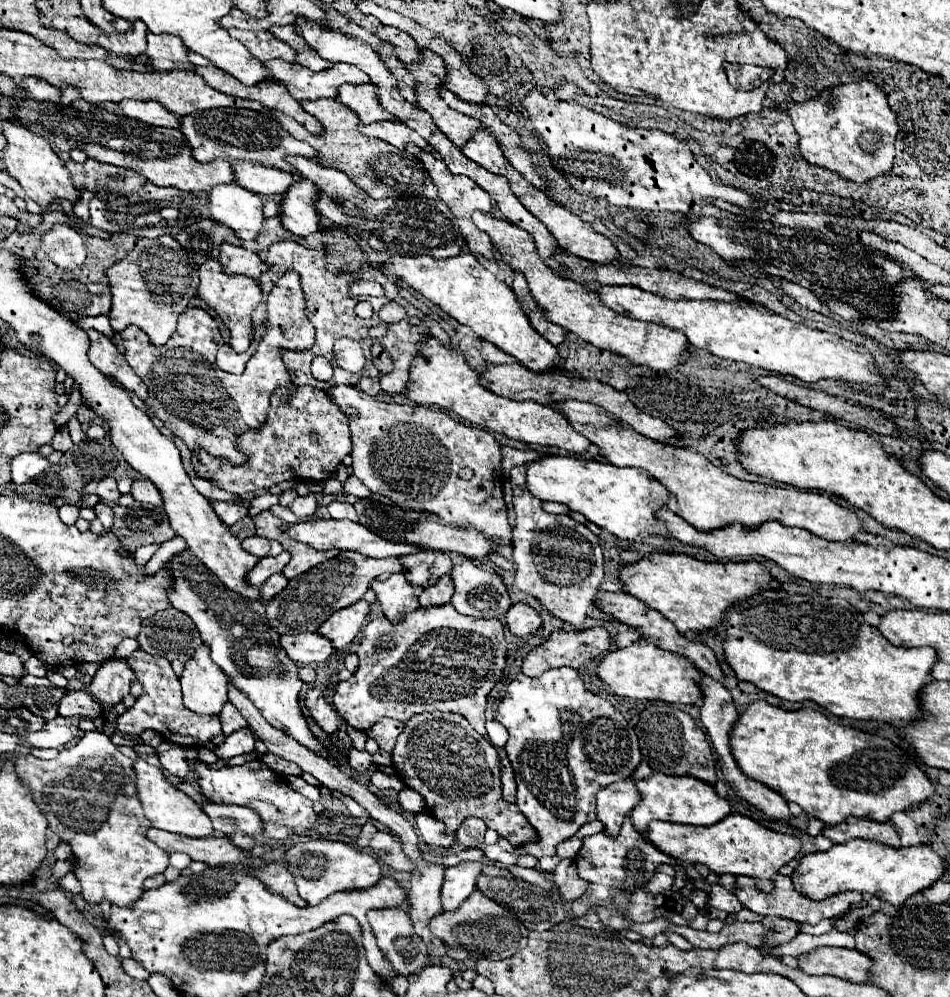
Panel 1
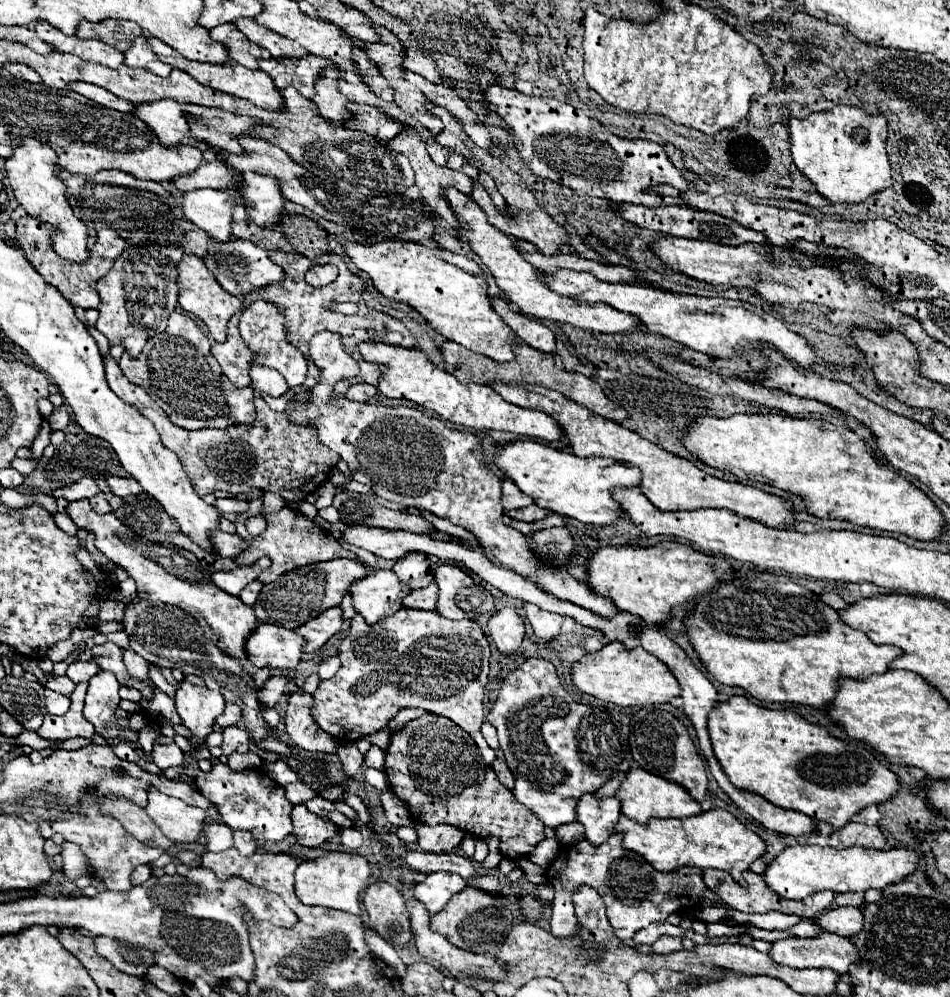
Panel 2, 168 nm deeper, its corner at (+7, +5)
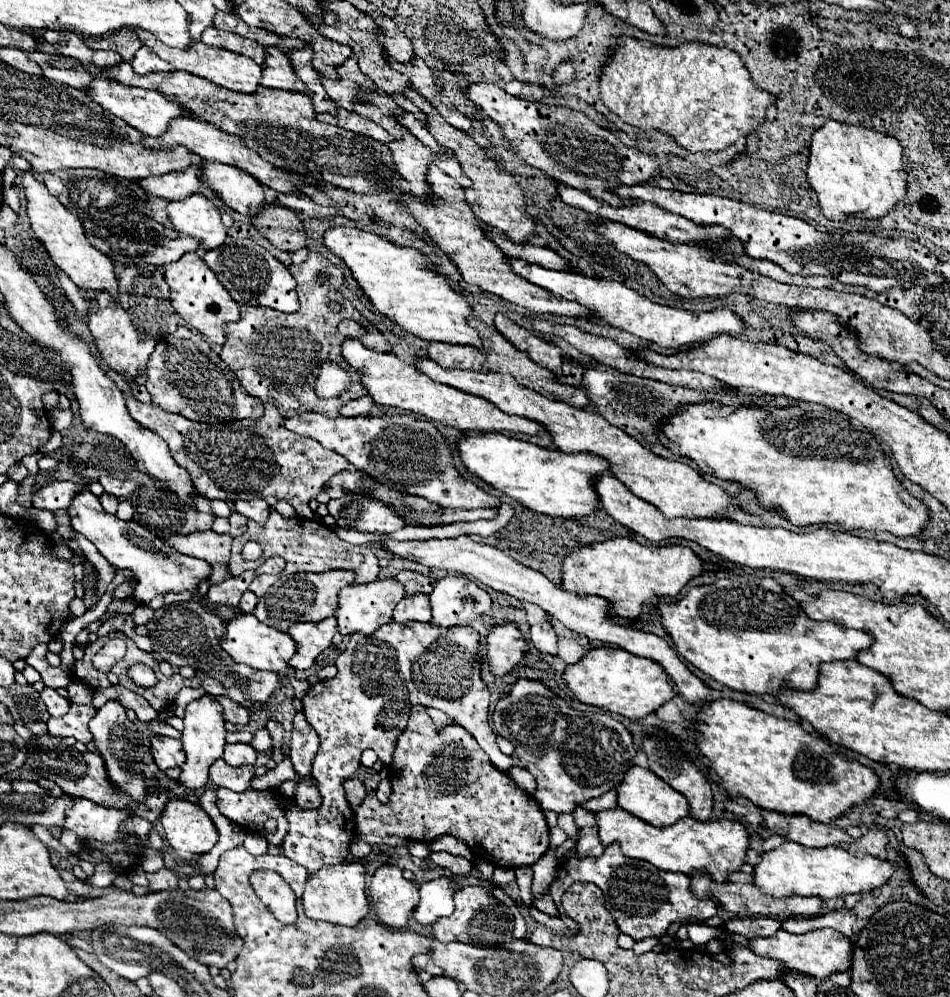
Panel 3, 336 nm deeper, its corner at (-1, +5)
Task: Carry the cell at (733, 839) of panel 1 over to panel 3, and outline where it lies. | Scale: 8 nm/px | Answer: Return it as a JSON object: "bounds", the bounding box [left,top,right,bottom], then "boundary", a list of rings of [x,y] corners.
{"bounds":[595,808,749,882],"boundary":[[[621,808],[595,812],[595,820],[603,846],[619,842],[623,854],[629,858],[647,860],[659,870],[667,872],[689,874],[693,870],[699,870],[703,874],[709,874],[715,882],[725,882],[727,874],[737,872],[749,850],[747,830],[733,820],[695,822],[691,816],[687,816],[667,828],[655,828],[635,816],[629,816]]]}

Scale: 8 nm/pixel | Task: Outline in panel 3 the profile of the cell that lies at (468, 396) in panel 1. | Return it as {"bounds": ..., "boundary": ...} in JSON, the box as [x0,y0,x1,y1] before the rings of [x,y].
{"bounds":[341,338,545,434],"boundary":[[[347,338],[341,344],[341,356],[349,362],[349,366],[353,370],[359,372],[359,376],[361,376],[359,382],[363,384],[363,388],[367,390],[367,394],[373,398],[375,404],[403,408],[417,416],[425,416],[431,422],[441,422],[441,424],[447,424],[451,428],[465,430],[465,432],[469,432],[469,430],[471,432],[509,430],[509,432],[523,432],[523,434],[543,434],[545,432],[545,428],[541,428],[541,424],[537,424],[533,420],[525,420],[521,416],[509,416],[479,396],[471,396],[457,388],[437,384],[431,378],[427,378],[425,374],[421,374],[419,370],[415,370],[409,362],[403,362],[393,354],[381,354],[381,352],[367,350],[359,340]]]}

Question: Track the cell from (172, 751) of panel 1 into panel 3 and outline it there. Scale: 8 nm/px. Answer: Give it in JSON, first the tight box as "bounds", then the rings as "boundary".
{"bounds":[151,734,185,770],"boundary":[[[155,734],[151,738],[151,754],[153,754],[159,770],[183,766],[183,762],[185,762],[185,752],[181,748],[181,742],[175,738],[169,738],[169,736],[161,736],[161,734]]]}

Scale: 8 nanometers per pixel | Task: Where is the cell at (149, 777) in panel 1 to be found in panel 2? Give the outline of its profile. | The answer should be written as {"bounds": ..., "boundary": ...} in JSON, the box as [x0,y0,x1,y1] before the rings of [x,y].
{"bounds":[147,786,207,844],"boundary":[[[149,786],[149,804],[147,814],[161,828],[161,832],[179,844],[189,844],[199,838],[199,832],[207,820],[207,812],[195,806],[181,802],[159,792],[155,786]]]}

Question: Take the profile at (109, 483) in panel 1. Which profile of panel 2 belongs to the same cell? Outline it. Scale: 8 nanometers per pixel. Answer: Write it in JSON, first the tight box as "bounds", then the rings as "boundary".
{"bounds":[51,476,99,502],"boundary":[[[83,476],[79,482],[67,486],[67,488],[59,488],[59,490],[53,490],[51,496],[55,498],[67,498],[69,502],[73,500],[81,500],[81,498],[93,498],[95,494],[99,494],[99,486],[95,484],[95,478],[91,476]]]}

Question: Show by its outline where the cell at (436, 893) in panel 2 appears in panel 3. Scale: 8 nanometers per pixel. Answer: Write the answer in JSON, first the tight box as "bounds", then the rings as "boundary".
{"bounds":[413,878,457,926],"boundary":[[[437,878],[425,882],[419,888],[419,904],[413,910],[415,922],[427,926],[437,922],[443,916],[453,914],[453,894],[457,890],[457,882],[451,878]]]}

